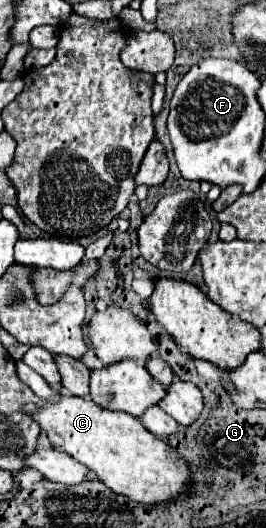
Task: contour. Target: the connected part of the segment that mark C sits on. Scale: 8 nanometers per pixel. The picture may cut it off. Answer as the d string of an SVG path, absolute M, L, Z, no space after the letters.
M59 395L59 401L43 401L41 405L27 403L23 407L23 411L47 433L49 443L55 449L69 453L93 471L109 489L127 495L137 503L161 503L185 491L185 485L191 479L187 463L173 447L165 445L163 439L149 433L137 417L107 411L89 397Z

